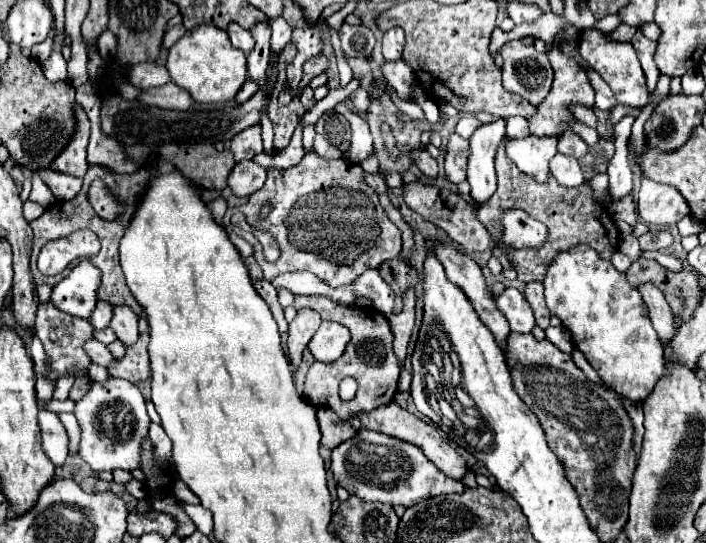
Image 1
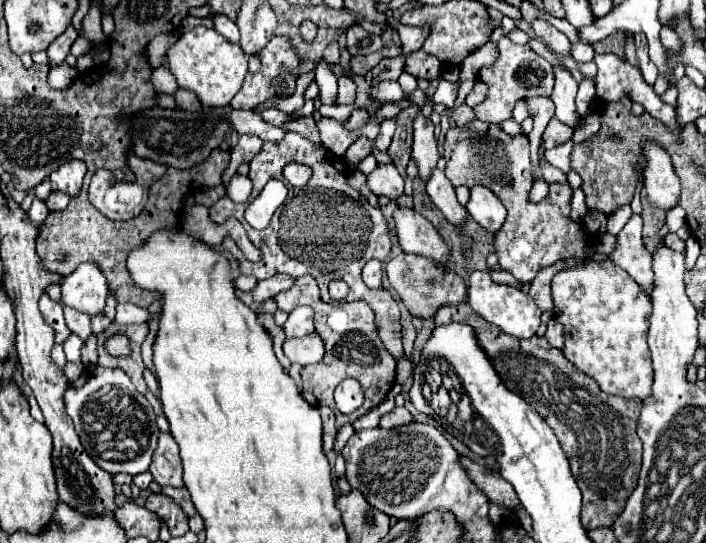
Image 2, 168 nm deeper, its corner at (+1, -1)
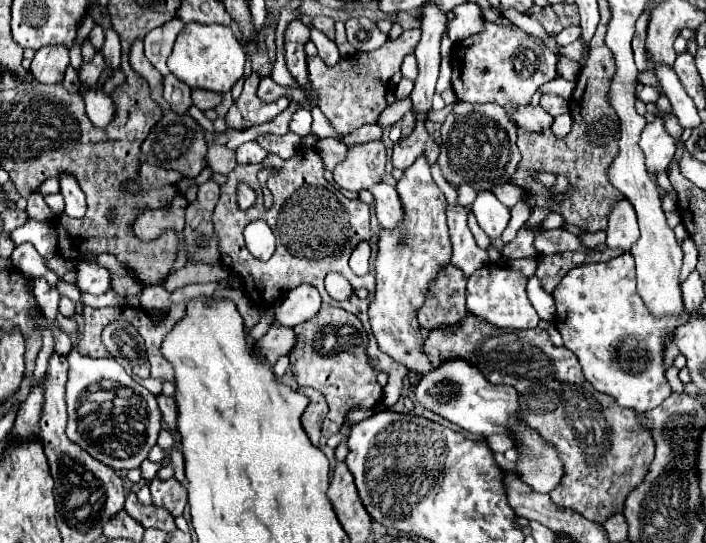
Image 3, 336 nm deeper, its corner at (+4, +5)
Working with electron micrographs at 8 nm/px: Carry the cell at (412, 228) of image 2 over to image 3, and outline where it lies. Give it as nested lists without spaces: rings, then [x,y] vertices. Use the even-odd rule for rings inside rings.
[[[381,182],[375,188],[369,188],[369,192],[375,196],[375,214],[377,214],[379,224],[385,230],[395,230],[401,224],[401,220],[405,218],[403,204],[401,204],[397,190]]]

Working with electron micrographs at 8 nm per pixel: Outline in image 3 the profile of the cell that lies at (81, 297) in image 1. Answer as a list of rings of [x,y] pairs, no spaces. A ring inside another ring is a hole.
[[[97,262],[77,264],[75,276],[77,276],[75,286],[81,292],[101,296],[101,294],[105,294],[109,290],[109,272],[107,272],[107,268],[99,266]]]

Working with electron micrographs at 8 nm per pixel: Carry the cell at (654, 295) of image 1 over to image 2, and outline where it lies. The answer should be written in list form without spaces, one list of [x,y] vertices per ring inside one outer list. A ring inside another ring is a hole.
[[[632,214],[626,226],[616,234],[616,250],[608,256],[616,266],[624,268],[650,294],[652,286],[652,254],[644,246],[642,216]]]

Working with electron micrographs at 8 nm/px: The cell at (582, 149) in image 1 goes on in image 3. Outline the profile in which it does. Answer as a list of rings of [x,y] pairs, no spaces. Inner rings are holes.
[[[525,106],[525,108],[519,108],[519,112],[511,114],[511,118],[521,126],[521,128],[527,128],[529,132],[543,132],[543,130],[549,130],[551,124],[553,124],[553,116],[547,114],[541,106]]]

